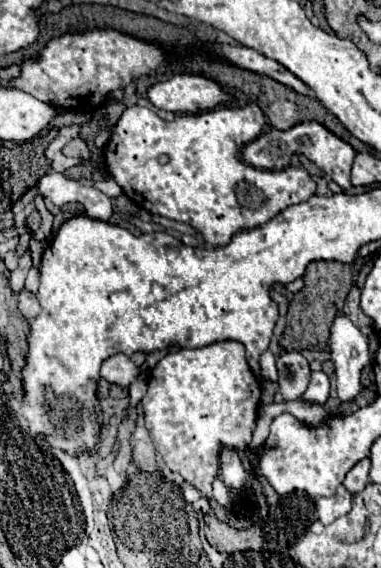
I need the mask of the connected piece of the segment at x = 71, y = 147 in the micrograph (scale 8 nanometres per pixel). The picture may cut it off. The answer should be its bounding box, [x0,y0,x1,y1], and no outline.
[62,138,92,158]

